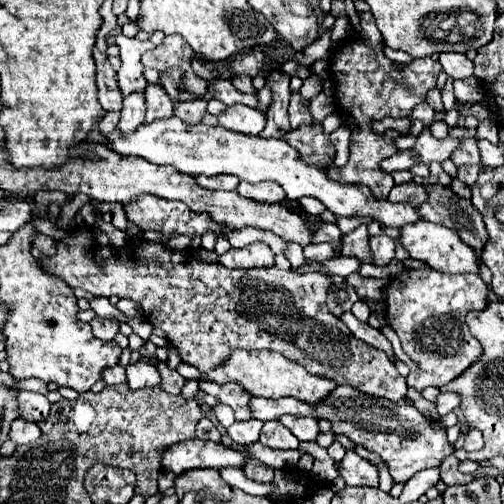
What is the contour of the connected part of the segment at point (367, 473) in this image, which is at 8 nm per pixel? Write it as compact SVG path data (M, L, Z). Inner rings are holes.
M349 451L339 467L339 473L345 481L345 485L379 485L379 475L375 465L371 465L367 459L359 457L355 451Z

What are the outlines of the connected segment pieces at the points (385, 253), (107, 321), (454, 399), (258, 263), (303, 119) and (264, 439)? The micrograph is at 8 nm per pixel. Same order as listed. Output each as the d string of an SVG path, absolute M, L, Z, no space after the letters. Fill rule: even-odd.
M387 235L371 237L369 247L371 247L371 253L373 253L373 263L377 267L387 265L395 257L395 241L391 237L387 237Z
M95 317L91 321L91 327L93 327L93 333L101 339L101 341L111 341L115 337L115 333L119 331L119 321L113 319L113 317Z
M439 393L435 399L435 407L441 417L447 415L449 411L453 411L457 405L459 405L459 397L455 393Z
M251 243L243 249L229 249L219 257L219 263L229 269L253 269L253 267L273 267L275 255L267 243Z
M293 93L293 95L291 95L289 119L291 119L291 127L315 123L315 119L311 117L311 113L309 113L309 109L307 109L307 103L305 103L305 99L301 97L301 93Z
M267 421L261 431L261 443L271 449L297 449L299 441L279 421Z

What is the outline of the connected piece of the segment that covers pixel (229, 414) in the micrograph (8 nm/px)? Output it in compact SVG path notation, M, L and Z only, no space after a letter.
M219 403L219 405L217 405L213 411L215 411L215 417L217 417L217 421L219 421L219 423L221 423L225 429L227 429L227 427L229 427L229 425L235 421L235 417L233 417L233 411L231 411L227 405L221 405L221 403Z

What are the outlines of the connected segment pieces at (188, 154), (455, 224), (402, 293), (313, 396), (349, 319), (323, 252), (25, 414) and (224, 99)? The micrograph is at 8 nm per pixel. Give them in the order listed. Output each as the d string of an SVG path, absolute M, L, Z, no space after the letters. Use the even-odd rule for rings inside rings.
M179 117L171 119L155 119L151 123L141 123L137 131L131 135L123 135L119 127L115 127L107 137L107 145L121 155L139 155L155 165L173 165L177 171L185 175L235 175L247 183L259 181L275 181L283 187L287 199L299 197L315 197L319 199L331 213L335 215L369 215L379 219L387 227L403 227L405 223L413 223L419 219L415 207L405 203L389 203L387 199L375 201L371 191L361 185L341 185L325 177L323 167L307 165L297 159L297 151L285 143L283 139L263 139L259 135L243 135L237 131L227 131L221 125L209 127L203 123L189 125Z
M423 183L427 191L427 201L417 207L419 215L427 221L439 223L459 233L459 239L481 251L487 241L487 231L481 219L481 213L473 207L471 201L461 199L453 193L449 185L443 183Z
M405 269L403 273L399 273L397 277L393 277L389 281L387 299L385 299L387 325L399 335L403 351L419 365L419 371L411 373L407 377L409 387L415 387L417 391L421 391L423 387L429 387L429 385L441 387L441 385L453 381L455 377L459 377L467 367L471 367L471 363L475 363L475 359L479 359L479 355L483 353L481 345L477 339L473 339L469 335L469 329L465 329L463 317L469 311L483 311L489 303L487 293L489 293L487 285L483 283L483 279L477 273L475 275L443 275L439 271Z
M239 349L239 351L233 351L233 355L229 355L223 363L219 365L225 365L229 367L229 379L233 379L233 383L239 383L243 387L249 387L251 385L251 395L255 397L295 397L295 399L301 399L305 403L317 403L321 401L323 397L329 395L329 391L337 385L335 381L331 379L325 379L325 377L315 377L311 373L307 373L307 369L295 361L289 361L285 359L283 355L279 353L273 353L273 351L247 351L247 349Z
M343 313L341 319L343 319L343 323L351 329L351 333L353 333L357 339L365 341L367 345L375 345L377 349L385 351L385 353L389 355L391 361L395 359L395 353L393 353L393 347L391 347L389 339L387 339L379 329L371 327L369 323L361 323L361 321L357 321L357 319L353 317L353 313Z
M319 243L319 245L307 245L303 249L303 255L305 259L311 263L311 261L317 261L317 263L323 263L327 259L331 259L333 255L337 253L337 249L331 245L331 243Z
M19 391L17 401L19 401L19 417L21 419L29 419L35 423L47 419L49 401L45 395L31 393L31 391Z
M215 79L211 83L207 81L207 93L225 105L243 103L249 107L257 107L257 95L243 95L231 85L231 81L225 81L225 79Z

